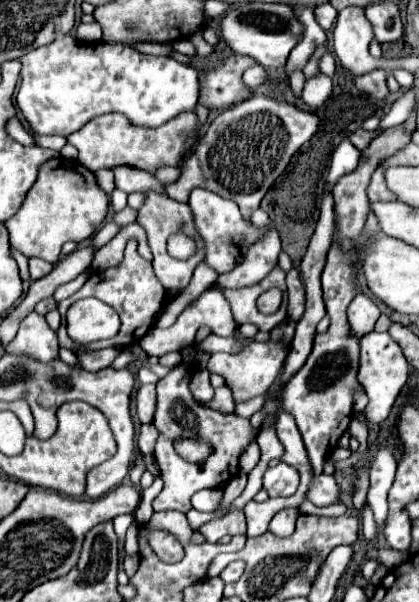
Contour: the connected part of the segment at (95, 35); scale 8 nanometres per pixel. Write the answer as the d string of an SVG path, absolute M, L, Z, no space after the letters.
M97 22L93 24L79 24L77 26L77 32L75 36L81 40L81 42L99 42L101 40L101 26Z

